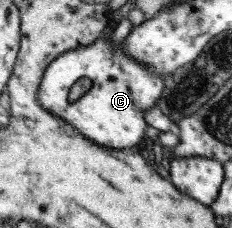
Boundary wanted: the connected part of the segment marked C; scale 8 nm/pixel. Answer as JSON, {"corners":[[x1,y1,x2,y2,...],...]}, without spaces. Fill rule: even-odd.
{"corners":[[100,34,91,44,66,50,54,58,42,74,36,100,42,108,56,114,99,146,135,150,143,143,148,127,144,121,145,109,156,104,166,75,155,75,146,64,130,58,122,52,122,43,113,48,111,34],[79,78,87,78,91,86,76,101,69,103,67,92]]}

